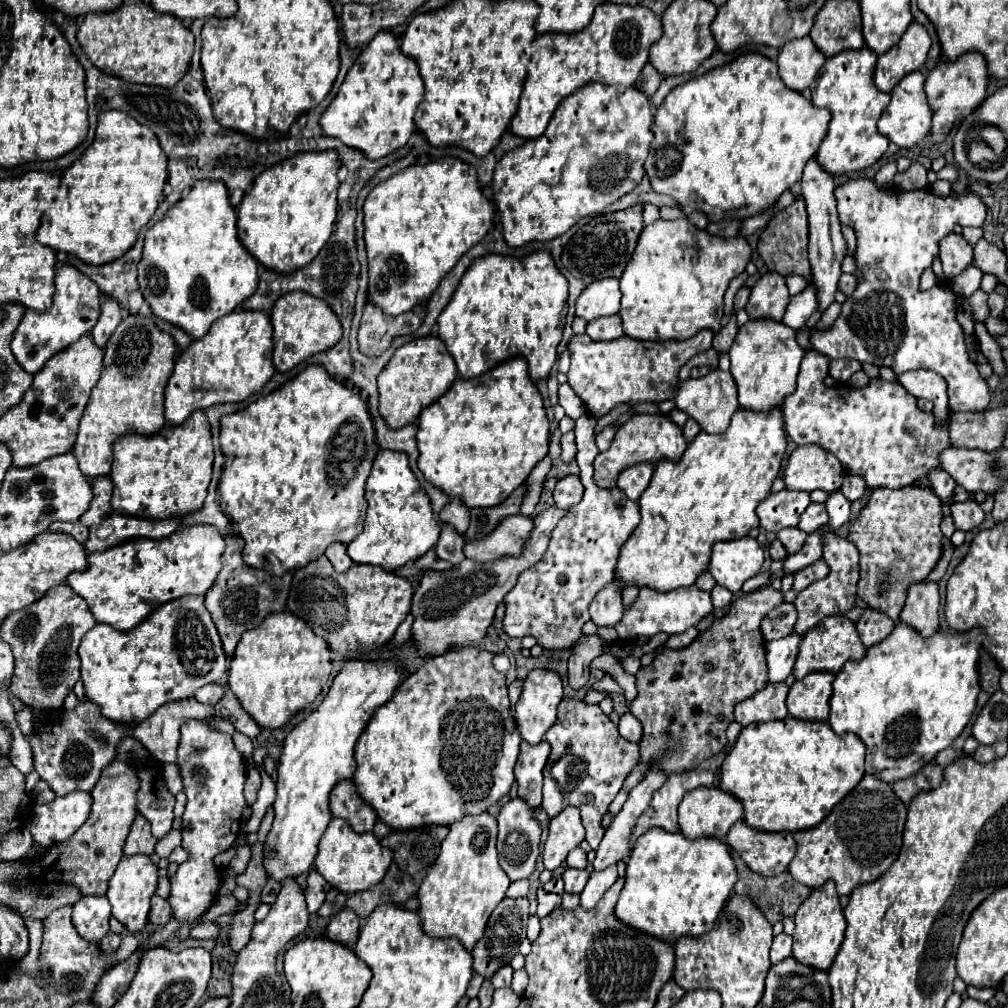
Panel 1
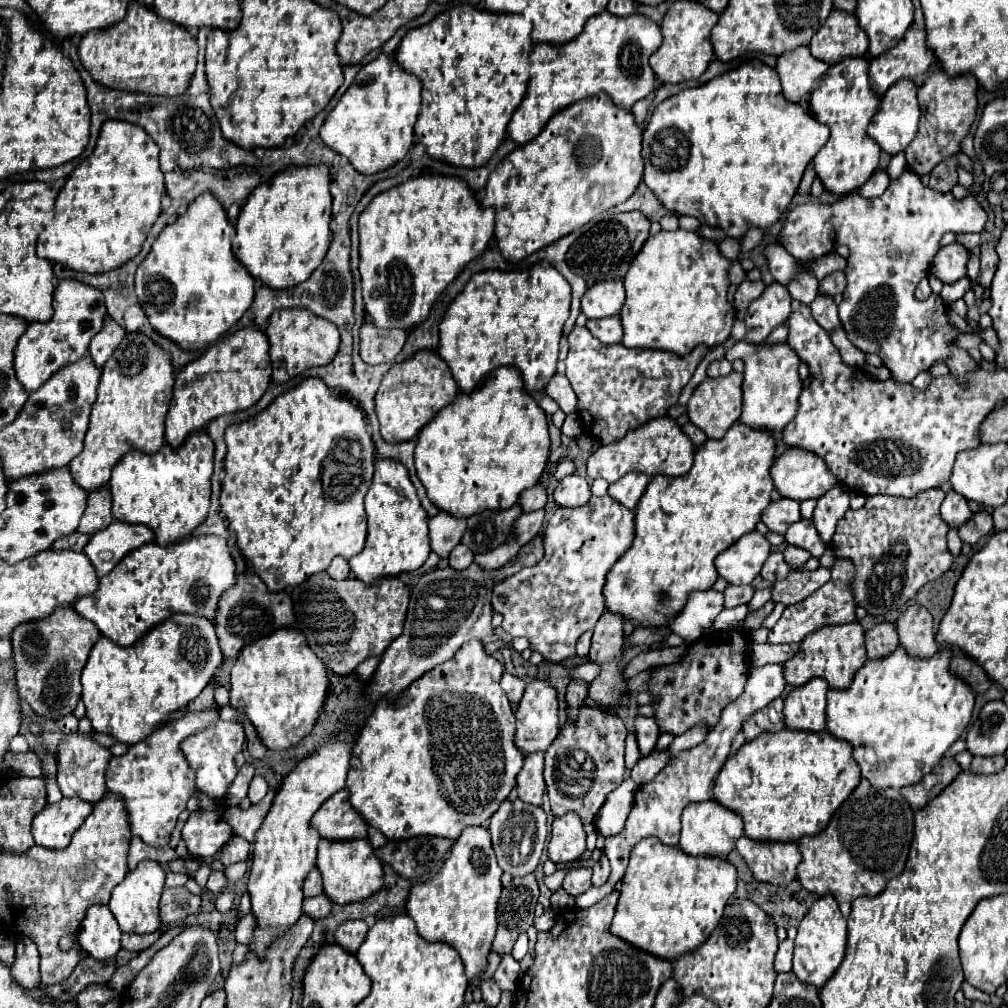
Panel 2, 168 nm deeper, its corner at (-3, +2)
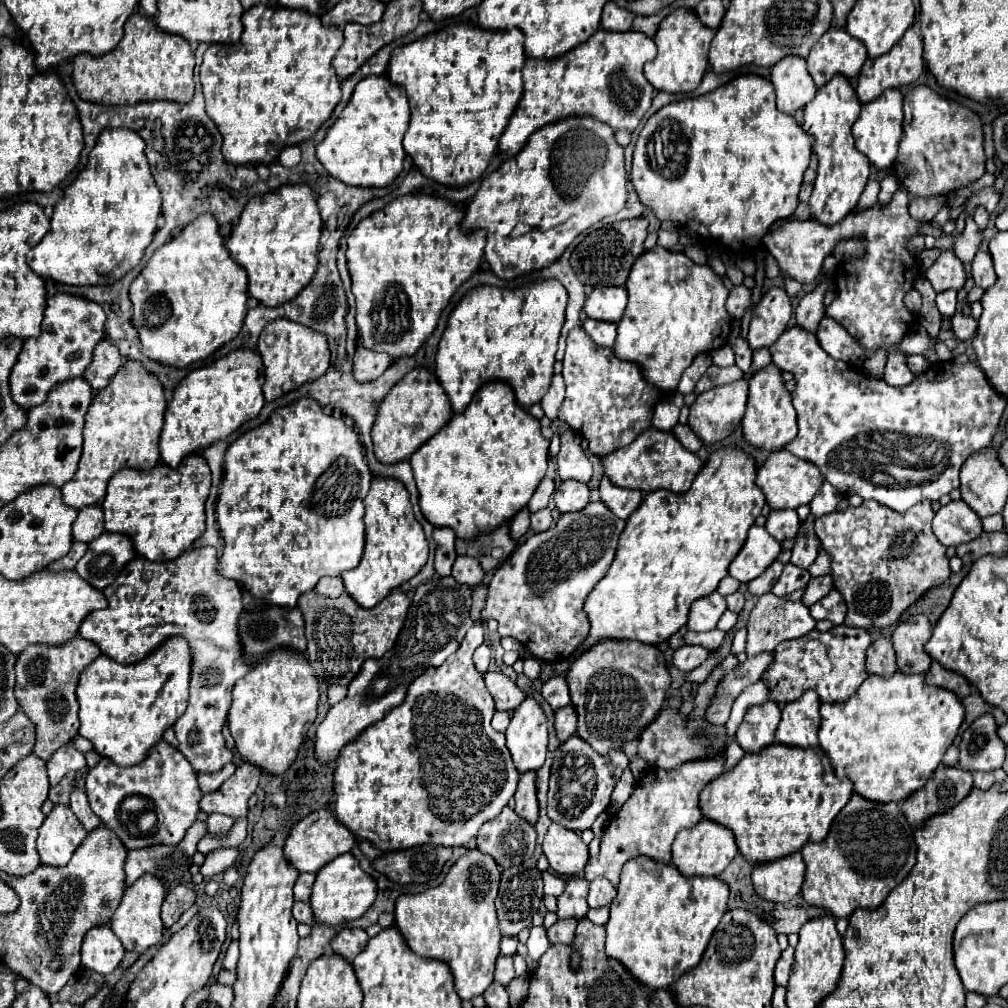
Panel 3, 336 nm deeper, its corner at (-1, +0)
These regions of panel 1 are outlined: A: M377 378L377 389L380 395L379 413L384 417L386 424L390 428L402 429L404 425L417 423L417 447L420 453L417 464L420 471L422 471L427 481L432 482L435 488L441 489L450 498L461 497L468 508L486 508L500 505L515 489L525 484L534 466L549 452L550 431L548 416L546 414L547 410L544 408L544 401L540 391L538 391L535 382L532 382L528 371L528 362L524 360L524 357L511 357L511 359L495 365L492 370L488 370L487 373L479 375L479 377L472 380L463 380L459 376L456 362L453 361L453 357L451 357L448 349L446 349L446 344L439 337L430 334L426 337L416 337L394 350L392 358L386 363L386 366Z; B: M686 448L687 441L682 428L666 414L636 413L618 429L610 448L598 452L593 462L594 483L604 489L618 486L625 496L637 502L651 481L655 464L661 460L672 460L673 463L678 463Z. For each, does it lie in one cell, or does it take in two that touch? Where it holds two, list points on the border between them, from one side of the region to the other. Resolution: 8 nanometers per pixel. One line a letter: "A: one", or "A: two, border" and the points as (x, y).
A: two, border (459, 376), (419, 414), (417, 423)
B: two, border (654, 464), (648, 462), (633, 464), (617, 477), (617, 485)

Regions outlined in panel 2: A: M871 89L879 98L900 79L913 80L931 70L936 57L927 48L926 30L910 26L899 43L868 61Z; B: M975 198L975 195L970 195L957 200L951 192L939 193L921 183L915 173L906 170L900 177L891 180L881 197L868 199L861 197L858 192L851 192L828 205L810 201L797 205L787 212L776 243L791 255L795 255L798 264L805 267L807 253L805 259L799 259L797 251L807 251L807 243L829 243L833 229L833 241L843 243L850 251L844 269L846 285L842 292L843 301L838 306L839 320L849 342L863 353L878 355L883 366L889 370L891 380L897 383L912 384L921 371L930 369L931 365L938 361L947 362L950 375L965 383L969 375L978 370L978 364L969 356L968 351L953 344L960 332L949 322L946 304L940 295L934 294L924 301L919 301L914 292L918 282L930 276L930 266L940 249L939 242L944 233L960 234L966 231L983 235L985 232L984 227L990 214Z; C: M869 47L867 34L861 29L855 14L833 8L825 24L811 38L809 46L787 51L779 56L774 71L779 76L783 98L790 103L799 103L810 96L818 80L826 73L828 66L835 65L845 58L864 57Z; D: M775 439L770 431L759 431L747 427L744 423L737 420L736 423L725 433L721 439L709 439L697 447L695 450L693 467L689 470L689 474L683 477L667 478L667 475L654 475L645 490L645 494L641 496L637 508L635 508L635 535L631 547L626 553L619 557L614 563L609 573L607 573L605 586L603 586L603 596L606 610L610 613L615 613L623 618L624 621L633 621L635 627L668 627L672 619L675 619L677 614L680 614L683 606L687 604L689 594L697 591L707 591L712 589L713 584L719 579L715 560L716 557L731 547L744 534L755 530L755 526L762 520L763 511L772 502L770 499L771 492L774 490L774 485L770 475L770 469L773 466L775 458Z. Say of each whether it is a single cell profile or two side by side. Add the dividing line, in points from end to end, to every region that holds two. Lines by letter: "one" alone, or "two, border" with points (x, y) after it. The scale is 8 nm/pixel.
A: one
B: one
C: two, border (809, 46), (810, 52), (828, 65)
D: one

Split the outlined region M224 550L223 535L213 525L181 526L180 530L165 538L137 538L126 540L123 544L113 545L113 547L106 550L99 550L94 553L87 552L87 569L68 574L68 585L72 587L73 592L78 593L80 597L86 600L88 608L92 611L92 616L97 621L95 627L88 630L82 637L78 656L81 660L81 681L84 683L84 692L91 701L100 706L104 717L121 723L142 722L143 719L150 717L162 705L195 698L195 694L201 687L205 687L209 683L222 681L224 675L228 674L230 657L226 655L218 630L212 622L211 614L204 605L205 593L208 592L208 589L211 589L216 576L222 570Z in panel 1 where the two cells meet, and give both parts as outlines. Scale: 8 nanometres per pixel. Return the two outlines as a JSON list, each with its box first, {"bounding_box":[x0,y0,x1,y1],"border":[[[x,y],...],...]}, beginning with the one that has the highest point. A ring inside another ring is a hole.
[{"bounding_box":[67,524,225,631],"border":[[[195,524],[181,526],[180,530],[161,539],[137,538],[113,545],[106,550],[87,552],[87,569],[68,574],[67,583],[73,592],[86,600],[97,623],[106,623],[119,631],[136,628],[158,606],[183,595],[205,596],[223,567],[225,541],[213,525]]]},{"bounding_box":[78,595,230,723],"border":[[[183,595],[158,606],[158,609],[128,632],[119,631],[106,623],[97,623],[84,634],[78,649],[81,681],[86,696],[100,706],[104,717],[121,723],[142,722],[162,705],[195,698],[201,687],[224,679],[224,675],[229,672],[230,657],[224,651],[218,630],[204,601],[205,596]]]}]

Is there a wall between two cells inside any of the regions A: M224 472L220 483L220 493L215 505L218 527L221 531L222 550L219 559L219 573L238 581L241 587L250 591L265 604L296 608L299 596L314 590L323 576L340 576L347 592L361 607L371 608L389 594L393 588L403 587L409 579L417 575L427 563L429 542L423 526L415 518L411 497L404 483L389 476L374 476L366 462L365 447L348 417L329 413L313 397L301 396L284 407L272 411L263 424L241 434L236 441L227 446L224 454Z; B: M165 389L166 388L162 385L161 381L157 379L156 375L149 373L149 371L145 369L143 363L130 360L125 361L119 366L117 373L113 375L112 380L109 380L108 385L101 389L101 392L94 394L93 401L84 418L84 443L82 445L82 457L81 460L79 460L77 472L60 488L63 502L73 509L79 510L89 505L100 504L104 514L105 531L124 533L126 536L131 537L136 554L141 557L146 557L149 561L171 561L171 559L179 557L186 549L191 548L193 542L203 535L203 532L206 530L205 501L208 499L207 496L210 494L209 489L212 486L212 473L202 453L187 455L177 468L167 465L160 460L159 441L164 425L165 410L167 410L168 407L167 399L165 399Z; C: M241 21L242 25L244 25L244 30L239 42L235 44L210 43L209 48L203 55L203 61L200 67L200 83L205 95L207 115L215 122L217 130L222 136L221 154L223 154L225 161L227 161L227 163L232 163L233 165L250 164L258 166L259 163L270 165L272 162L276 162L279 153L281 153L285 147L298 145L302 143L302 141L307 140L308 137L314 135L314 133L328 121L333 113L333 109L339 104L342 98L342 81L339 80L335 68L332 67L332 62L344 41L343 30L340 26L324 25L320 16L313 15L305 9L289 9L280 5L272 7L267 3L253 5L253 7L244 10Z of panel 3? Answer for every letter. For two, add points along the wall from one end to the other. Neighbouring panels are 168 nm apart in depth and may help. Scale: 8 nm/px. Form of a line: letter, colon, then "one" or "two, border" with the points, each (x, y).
A: two, border (374, 476), (362, 499), (365, 510), (362, 556), (355, 566), (340, 576)
B: two, border (160, 461), (145, 469), (125, 466), (117, 470), (108, 480), (104, 497), (100, 503)
C: one

